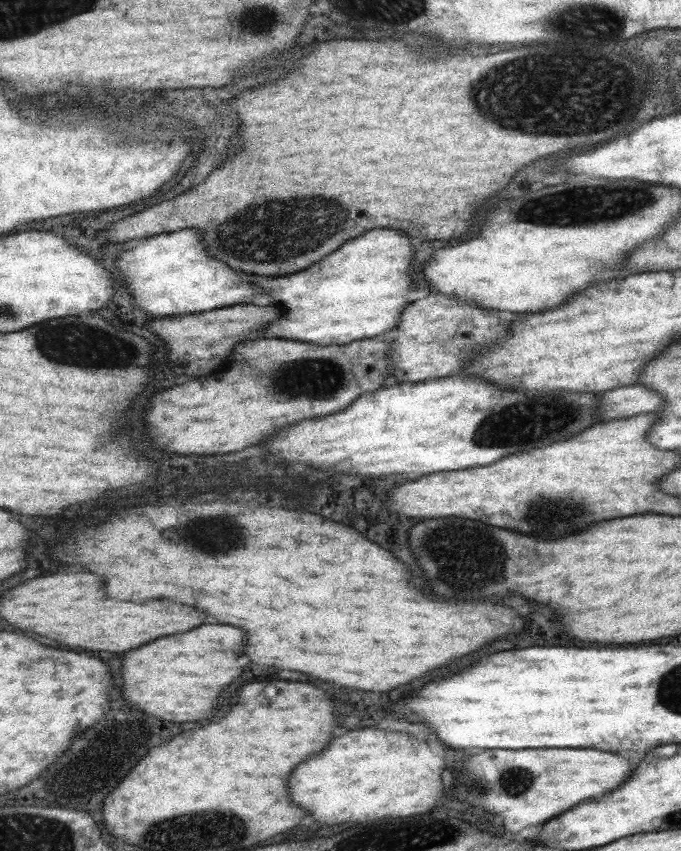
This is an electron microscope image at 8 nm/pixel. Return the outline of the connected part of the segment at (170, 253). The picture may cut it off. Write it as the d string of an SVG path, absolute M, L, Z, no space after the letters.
M189 228L133 244L131 250L123 252L123 256L117 260L117 266L123 272L123 282L133 296L135 306L159 318L229 307L261 294L257 283L249 284L247 276L241 276L241 272L233 274L229 266L205 254L201 232Z

